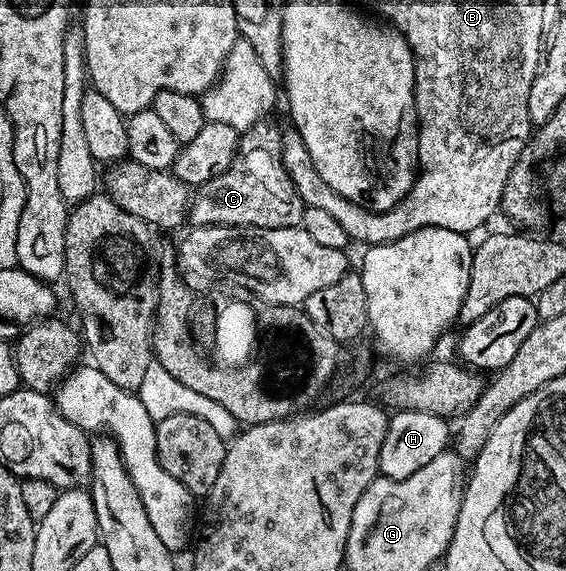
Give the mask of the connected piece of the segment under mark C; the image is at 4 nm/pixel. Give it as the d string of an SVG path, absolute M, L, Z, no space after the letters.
M252 151L246 157L235 155L228 171L197 186L196 192L190 198L189 224L194 227L251 225L257 229L293 229L301 226L304 208L302 200L292 179L284 179L287 181L282 185L264 151Z

